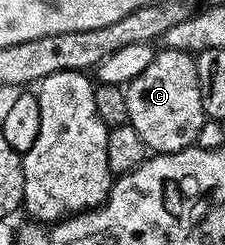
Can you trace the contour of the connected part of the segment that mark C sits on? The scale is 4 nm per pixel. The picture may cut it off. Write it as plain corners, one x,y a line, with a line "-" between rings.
166,47
154,52
151,63
147,63
147,71
129,82
125,94
128,125
139,131
139,139
143,139
146,150
154,154
178,153
190,148
197,140
199,127
203,127
207,119
199,95
197,63
192,52

